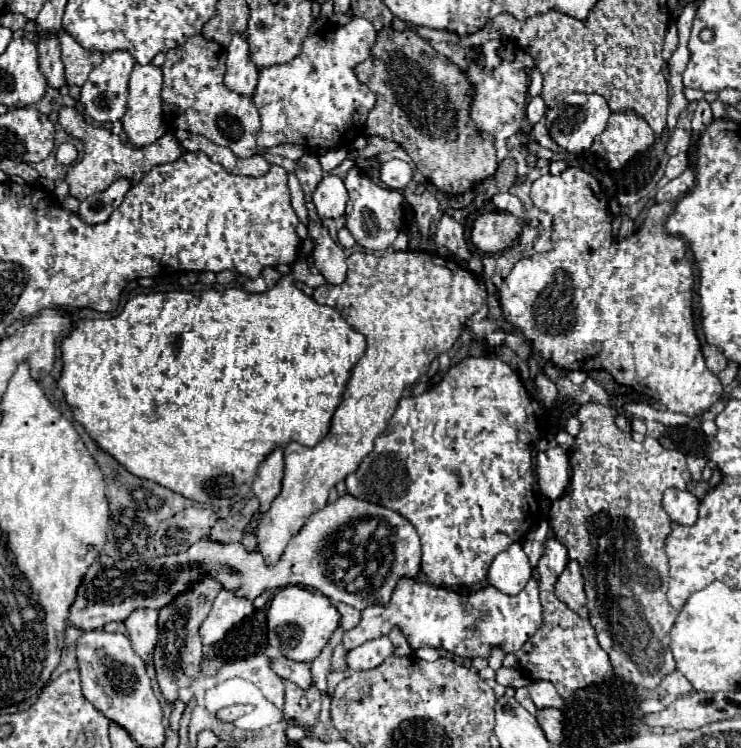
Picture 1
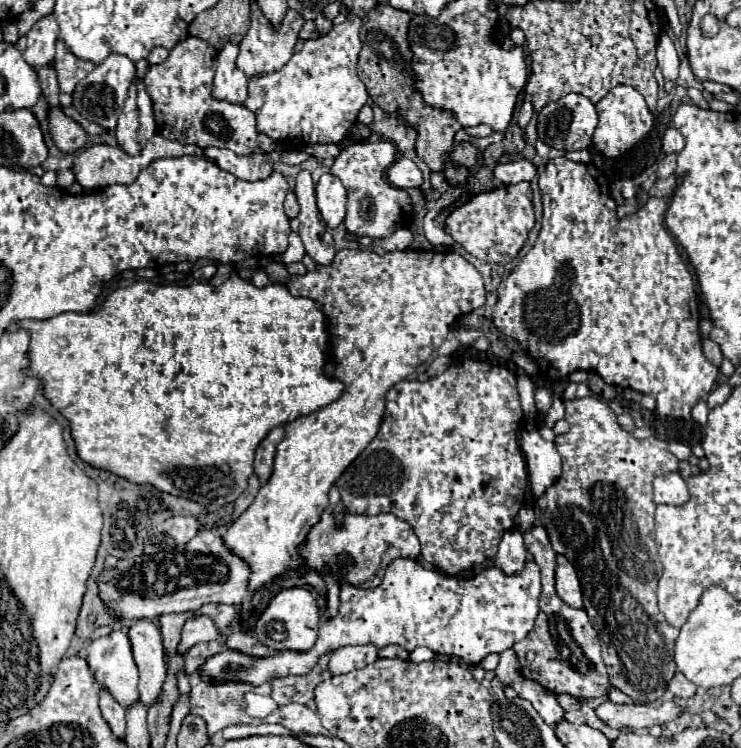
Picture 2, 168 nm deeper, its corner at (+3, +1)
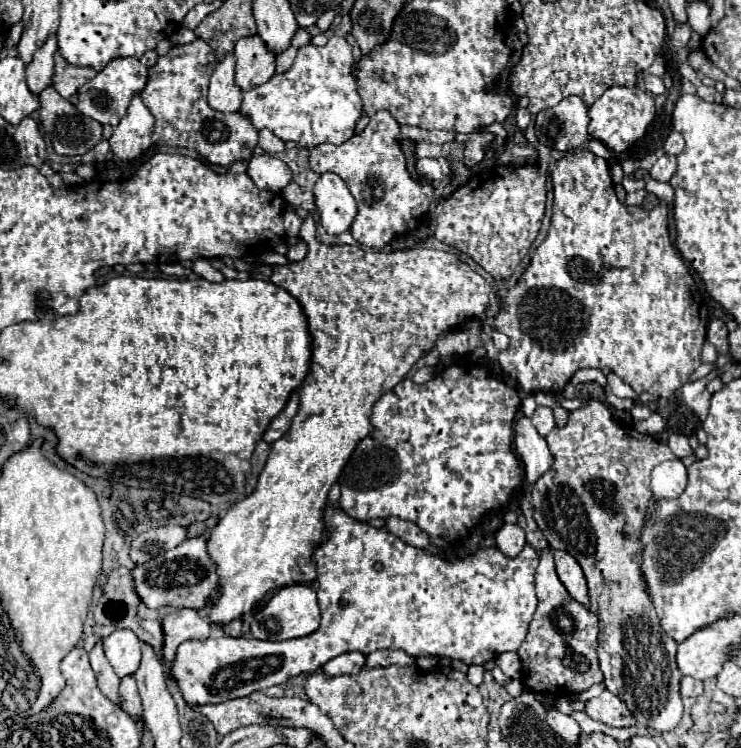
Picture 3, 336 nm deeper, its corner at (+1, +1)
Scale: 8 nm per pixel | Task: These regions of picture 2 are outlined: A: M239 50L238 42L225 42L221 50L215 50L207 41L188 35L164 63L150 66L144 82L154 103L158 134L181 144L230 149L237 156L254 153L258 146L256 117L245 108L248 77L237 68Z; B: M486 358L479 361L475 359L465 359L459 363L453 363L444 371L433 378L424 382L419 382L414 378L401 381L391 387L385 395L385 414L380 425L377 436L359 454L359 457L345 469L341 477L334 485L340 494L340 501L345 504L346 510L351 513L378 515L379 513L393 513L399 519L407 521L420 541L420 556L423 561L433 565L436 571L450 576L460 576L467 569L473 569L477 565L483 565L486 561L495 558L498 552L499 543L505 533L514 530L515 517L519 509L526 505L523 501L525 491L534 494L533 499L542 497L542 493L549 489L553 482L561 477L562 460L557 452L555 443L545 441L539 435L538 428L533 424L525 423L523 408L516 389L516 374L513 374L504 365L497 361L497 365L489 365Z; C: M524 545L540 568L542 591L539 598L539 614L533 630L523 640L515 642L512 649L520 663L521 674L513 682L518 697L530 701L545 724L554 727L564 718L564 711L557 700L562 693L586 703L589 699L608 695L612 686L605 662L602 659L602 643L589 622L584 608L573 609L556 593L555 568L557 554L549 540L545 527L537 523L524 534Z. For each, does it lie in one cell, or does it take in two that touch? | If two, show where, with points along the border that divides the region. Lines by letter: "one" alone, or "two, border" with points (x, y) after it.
A: two, border (218, 50), (212, 80), (212, 94), (216, 98), (243, 104)
B: two, border (525, 424), (519, 432), (519, 443), (528, 476), (529, 490)
C: two, border (520, 676), (535, 680), (556, 695)

